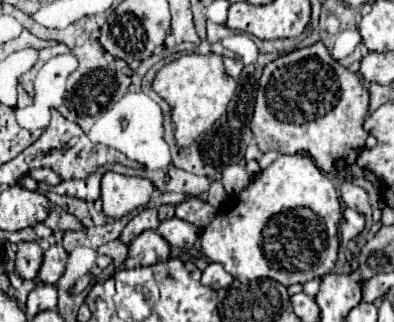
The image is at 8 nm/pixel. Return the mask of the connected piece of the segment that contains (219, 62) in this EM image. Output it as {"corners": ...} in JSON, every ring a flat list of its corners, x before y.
{"corners":[[183,54,181,58,165,64,153,82,153,90,173,108,171,114,179,146,191,146,215,124,215,120,219,120,219,116,223,116,235,88,237,82,225,72,223,56,219,54]]}

